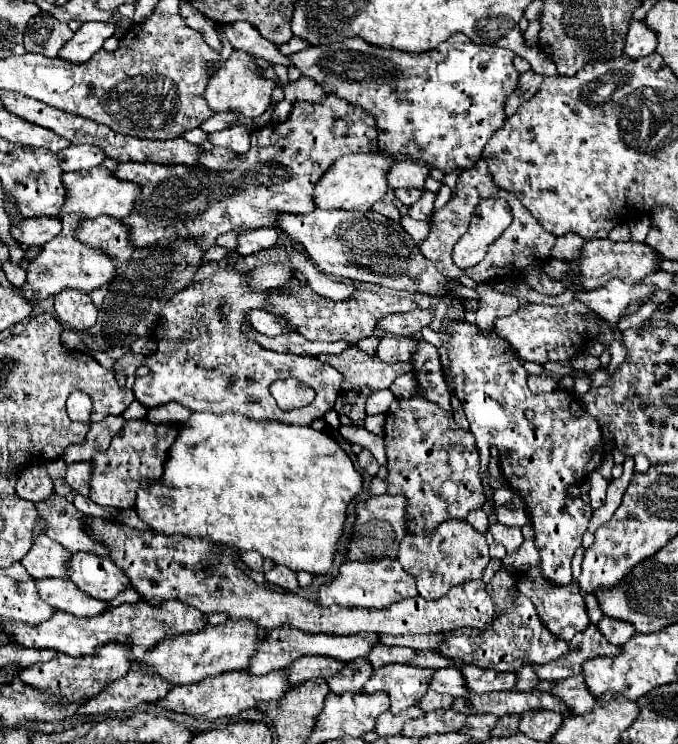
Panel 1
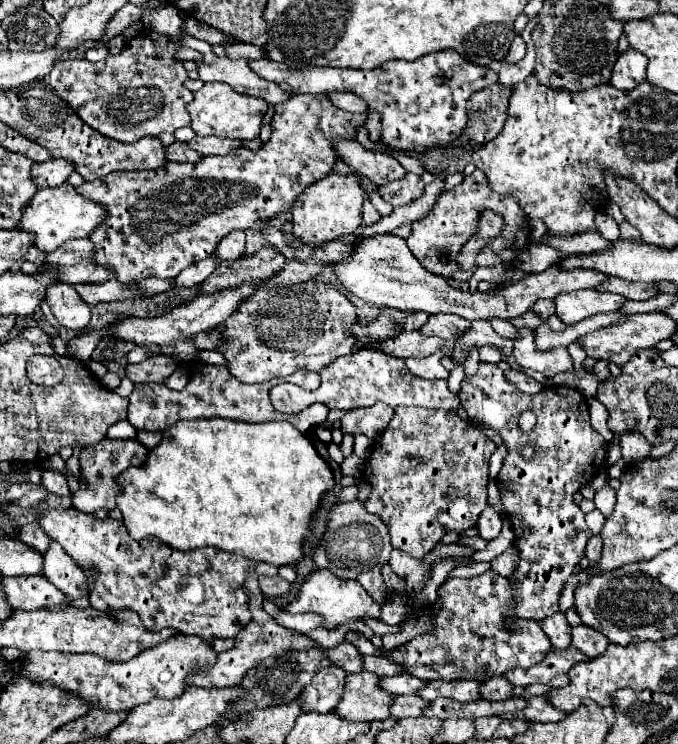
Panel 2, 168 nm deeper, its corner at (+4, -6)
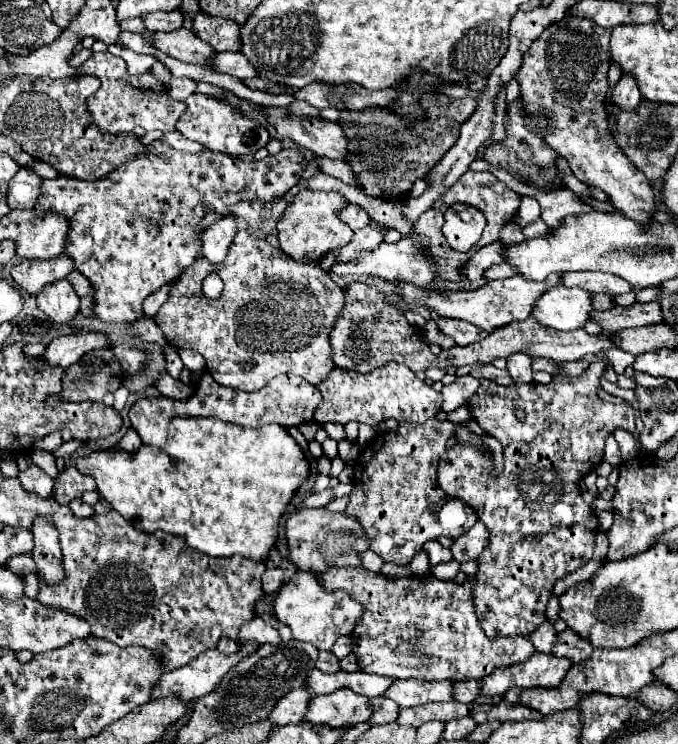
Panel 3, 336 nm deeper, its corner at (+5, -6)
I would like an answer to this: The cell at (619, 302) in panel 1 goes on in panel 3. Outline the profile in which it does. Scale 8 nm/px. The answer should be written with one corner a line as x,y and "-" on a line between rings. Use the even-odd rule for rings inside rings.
555,286
535,304
533,316
543,326
571,332
583,328
593,310
593,294
583,288

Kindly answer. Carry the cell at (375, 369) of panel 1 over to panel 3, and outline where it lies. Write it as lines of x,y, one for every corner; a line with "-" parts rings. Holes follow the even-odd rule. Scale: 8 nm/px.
389,362
383,368
371,370
367,374
361,374
357,370
343,370
333,368
329,376
317,384
323,400
315,412
315,420
325,422
361,422
375,426
377,422
383,422
387,418
395,420
407,420
407,422
425,422
427,418
433,418
441,410
441,394
435,392
429,384
419,380
413,372
409,372
407,366

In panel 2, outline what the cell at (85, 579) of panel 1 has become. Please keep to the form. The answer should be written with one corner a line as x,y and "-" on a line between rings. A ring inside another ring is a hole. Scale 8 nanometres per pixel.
52,542
44,552
42,576
72,598
88,596
88,578
84,570
76,568
76,562
64,552
64,548
58,542

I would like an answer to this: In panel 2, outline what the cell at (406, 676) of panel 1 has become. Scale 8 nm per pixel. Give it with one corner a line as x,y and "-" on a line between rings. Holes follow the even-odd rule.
370,672
346,676
344,694
332,712
352,722
386,720
392,696
376,688
376,678
378,676
372,676

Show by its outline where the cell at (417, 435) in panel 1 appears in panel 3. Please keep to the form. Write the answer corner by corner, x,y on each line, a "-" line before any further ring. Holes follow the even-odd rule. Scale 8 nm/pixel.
431,418
423,424
399,422
397,430
383,432
381,436
373,438
363,448
363,452
355,464
355,472
353,472
353,486
355,488
349,494
347,514
359,518
359,522
363,524
363,528
371,540
371,550
375,554
379,554
385,562
393,562
397,566
407,566
427,540
437,540
439,536
459,538
463,532
469,532
469,528
477,522
475,510
469,504
465,504
463,500
447,496
437,482
439,458
447,452
449,438
455,438
459,444
477,446
485,458
493,458
489,448
483,444
481,436
477,436
475,432
467,430
461,424
453,424
449,420
437,420
437,418

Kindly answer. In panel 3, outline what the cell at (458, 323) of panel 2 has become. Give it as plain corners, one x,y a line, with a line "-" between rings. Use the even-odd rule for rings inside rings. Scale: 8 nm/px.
439,318
437,320
437,328
441,332
445,332
447,336
451,336
457,346
469,346
469,344
479,342
479,340
483,340
487,336
487,332
483,332
481,328
475,328
473,324
467,324
463,320

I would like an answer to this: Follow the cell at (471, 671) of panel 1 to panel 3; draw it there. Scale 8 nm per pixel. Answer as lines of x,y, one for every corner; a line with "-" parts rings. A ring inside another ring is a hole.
395,680
385,692
387,698
395,700
401,708
419,706
425,702
443,702
451,700
451,680
443,682
419,682
419,680

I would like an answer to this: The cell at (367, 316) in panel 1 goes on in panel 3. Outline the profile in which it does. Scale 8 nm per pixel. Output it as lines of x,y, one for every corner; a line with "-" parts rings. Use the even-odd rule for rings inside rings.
239,230
223,264
213,266
205,256
199,256
195,264
183,270
167,302
155,314
155,322
163,330
167,344
173,348
191,348
201,352
207,360
207,372
215,382
253,392
279,374
293,374
309,380
311,384
319,384
335,368
331,360
329,334
339,312
343,312
343,300
345,292
329,278
327,272
311,264
299,264
267,240
257,240
247,230
-
213,270
223,278
225,290
211,302
201,294
201,284

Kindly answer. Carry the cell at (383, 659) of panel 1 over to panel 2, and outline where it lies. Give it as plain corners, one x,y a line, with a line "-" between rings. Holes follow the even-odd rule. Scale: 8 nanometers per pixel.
342,642
340,646
328,650
326,656
328,656
328,660
330,660
334,666
342,668
342,670
348,672
348,674
354,674
354,672
360,672
360,670
362,670
362,654
360,654
358,648
356,648
354,644
350,644
350,642

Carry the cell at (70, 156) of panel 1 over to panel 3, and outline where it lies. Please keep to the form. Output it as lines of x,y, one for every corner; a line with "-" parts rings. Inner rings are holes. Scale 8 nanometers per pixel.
21,168
9,184
7,202
9,208
33,208
35,200
39,200
39,180
43,180
37,172
31,168

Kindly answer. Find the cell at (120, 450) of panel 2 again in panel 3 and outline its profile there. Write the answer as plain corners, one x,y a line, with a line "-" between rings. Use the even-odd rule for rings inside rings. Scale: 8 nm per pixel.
75,498
75,500
71,500
71,502
69,502
69,508
73,510
73,514
75,514
77,518
89,518
89,516
93,514
93,508
91,508
89,504
81,502
81,498

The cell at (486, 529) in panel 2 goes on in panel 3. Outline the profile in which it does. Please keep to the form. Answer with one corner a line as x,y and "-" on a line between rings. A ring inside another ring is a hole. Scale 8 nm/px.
479,520
469,532
465,532
463,536
459,536
451,550
453,550
453,560
457,562
469,562
475,560
483,548
487,548
487,540
491,538
491,532
487,532
485,524

